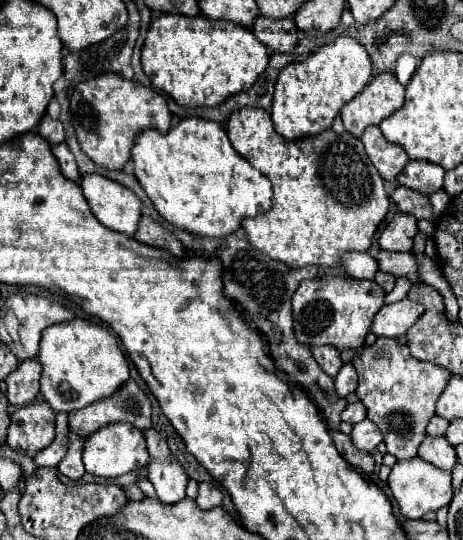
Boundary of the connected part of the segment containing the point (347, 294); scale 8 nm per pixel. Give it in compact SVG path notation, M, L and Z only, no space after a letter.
M321 277L303 281L293 293L293 333L299 343L309 347L333 345L339 351L357 349L365 343L365 335L375 313L383 307L385 291L375 281L355 281L343 277Z

